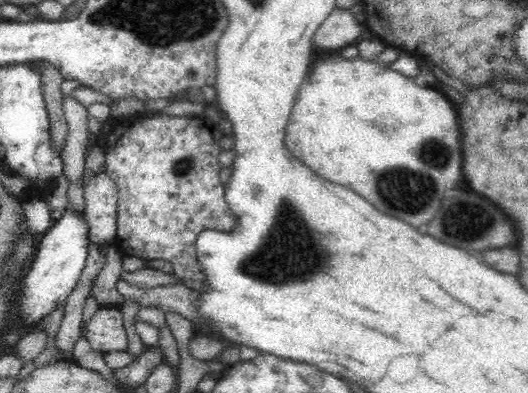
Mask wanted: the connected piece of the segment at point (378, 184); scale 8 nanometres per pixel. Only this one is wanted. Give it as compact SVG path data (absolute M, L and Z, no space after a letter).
M328 56L314 64L308 80L303 81L296 95L285 128L285 147L325 180L354 188L354 192L366 196L374 208L382 208L388 216L398 216L398 220L406 220L406 224L414 224L414 228L430 222L446 190L458 188L463 179L455 103L440 94L440 90L428 90L428 86L422 90L412 78L384 70L378 63L364 61L358 56L351 60Z

